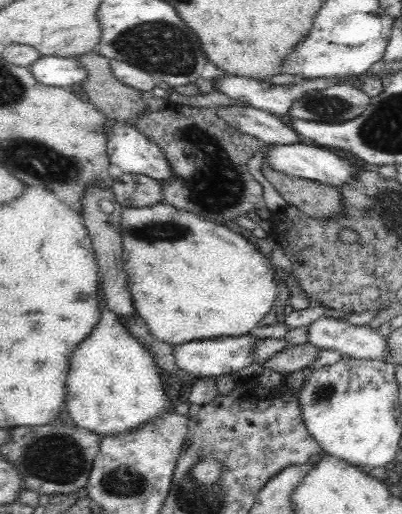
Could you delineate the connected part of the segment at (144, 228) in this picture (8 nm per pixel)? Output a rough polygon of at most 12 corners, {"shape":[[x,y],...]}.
{"shape":[[174,206],[125,208],[132,305],[173,347],[250,334],[272,261]]}

